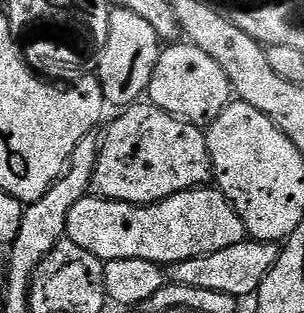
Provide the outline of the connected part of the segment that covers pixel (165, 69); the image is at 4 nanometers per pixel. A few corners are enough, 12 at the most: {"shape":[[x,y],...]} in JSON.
{"shape":[[187,42],[160,53],[146,96],[179,120],[207,126],[232,83]]}

